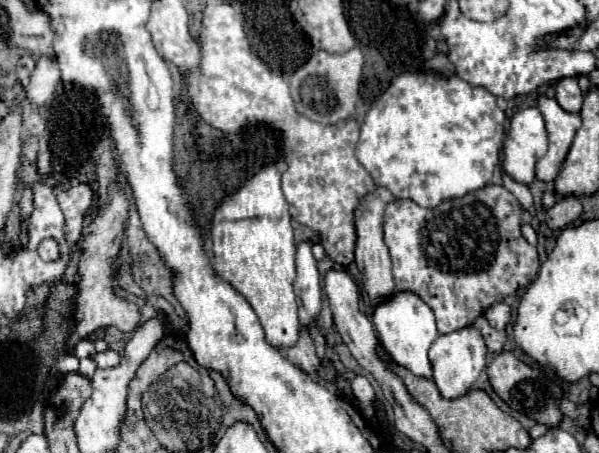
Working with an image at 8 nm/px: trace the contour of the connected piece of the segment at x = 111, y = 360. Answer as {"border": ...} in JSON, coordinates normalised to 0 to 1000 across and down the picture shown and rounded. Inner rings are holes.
{"border":[[[180,770],[180,775],[174,775],[174,779],[160,779],[160,784],[157,784],[157,797],[160,797],[160,806],[164,806],[167,815],[180,815],[180,810],[194,810],[194,806],[200,801],[200,784],[197,784],[194,775]]]}

